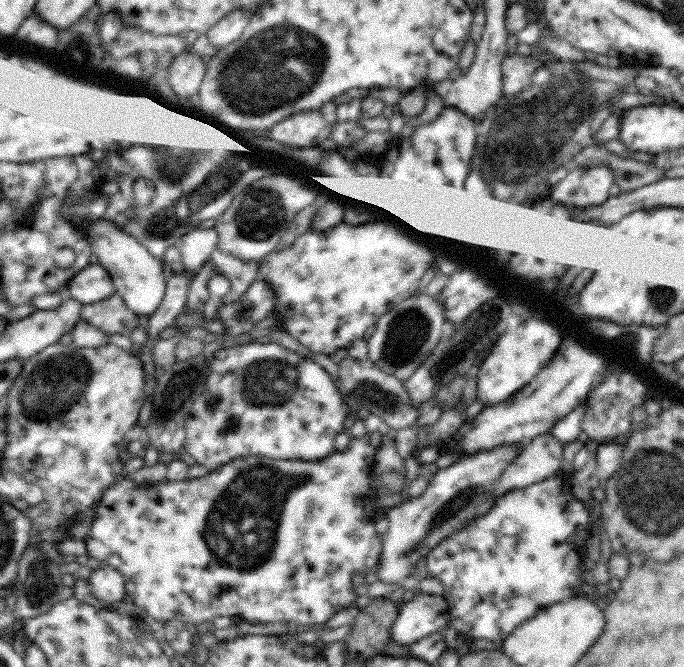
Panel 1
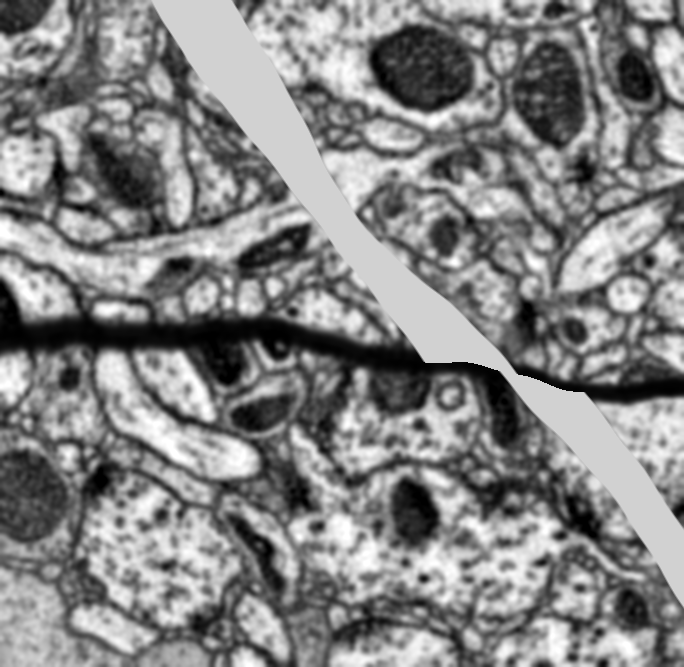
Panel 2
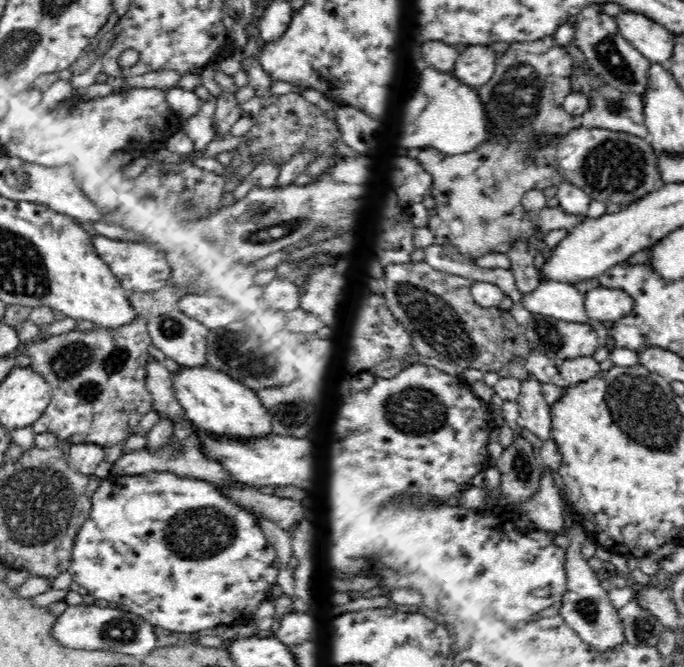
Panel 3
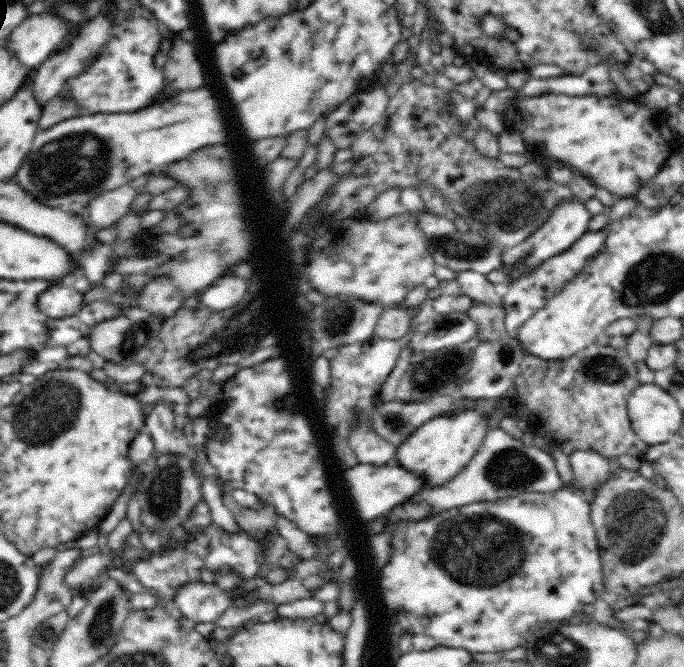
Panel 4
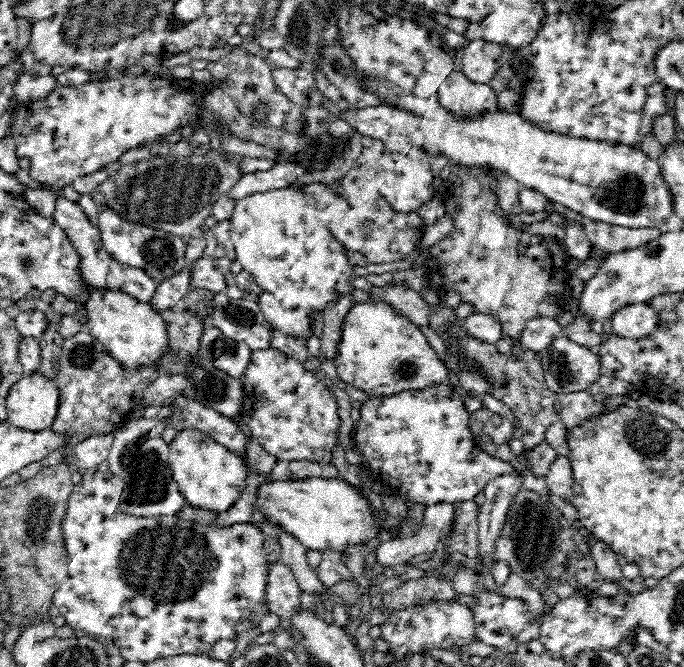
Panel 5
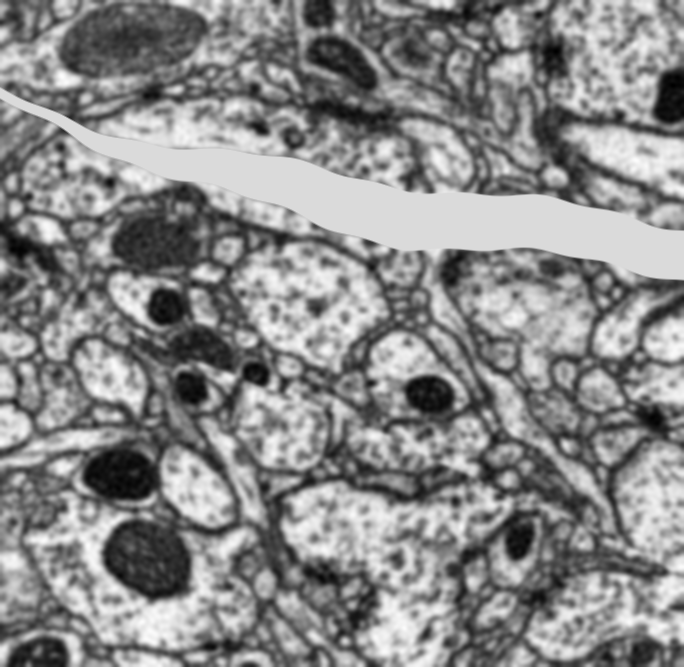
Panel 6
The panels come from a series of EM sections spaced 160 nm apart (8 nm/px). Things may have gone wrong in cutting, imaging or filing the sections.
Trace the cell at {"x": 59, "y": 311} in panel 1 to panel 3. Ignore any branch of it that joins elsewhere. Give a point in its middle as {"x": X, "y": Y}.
{"x": 659, "y": 361}

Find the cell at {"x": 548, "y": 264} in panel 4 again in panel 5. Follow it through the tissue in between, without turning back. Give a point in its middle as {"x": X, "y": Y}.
{"x": 97, "y": 271}

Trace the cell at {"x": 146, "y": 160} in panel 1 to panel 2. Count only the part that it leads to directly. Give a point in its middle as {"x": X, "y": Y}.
{"x": 293, "y": 220}

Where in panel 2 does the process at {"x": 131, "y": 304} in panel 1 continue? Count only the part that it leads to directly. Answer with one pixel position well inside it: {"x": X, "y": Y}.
{"x": 599, "y": 255}

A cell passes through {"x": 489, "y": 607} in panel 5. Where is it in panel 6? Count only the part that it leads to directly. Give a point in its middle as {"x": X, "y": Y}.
{"x": 491, "y": 614}

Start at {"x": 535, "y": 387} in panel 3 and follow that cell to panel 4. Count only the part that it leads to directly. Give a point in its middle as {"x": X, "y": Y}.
{"x": 169, "y": 440}

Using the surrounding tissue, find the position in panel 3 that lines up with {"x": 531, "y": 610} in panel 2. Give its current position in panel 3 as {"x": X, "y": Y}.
{"x": 539, "y": 613}

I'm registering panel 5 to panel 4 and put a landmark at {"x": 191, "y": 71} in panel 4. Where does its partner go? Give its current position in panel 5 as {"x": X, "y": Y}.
{"x": 510, "y": 92}

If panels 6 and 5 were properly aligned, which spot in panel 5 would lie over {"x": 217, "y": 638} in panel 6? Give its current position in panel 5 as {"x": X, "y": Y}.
{"x": 233, "y": 636}

